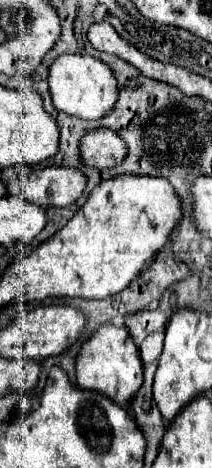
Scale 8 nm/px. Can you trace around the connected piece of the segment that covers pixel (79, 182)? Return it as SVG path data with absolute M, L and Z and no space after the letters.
M50 166L22 178L20 186L24 190L26 200L50 208L74 204L82 196L86 182L88 178L80 168Z

